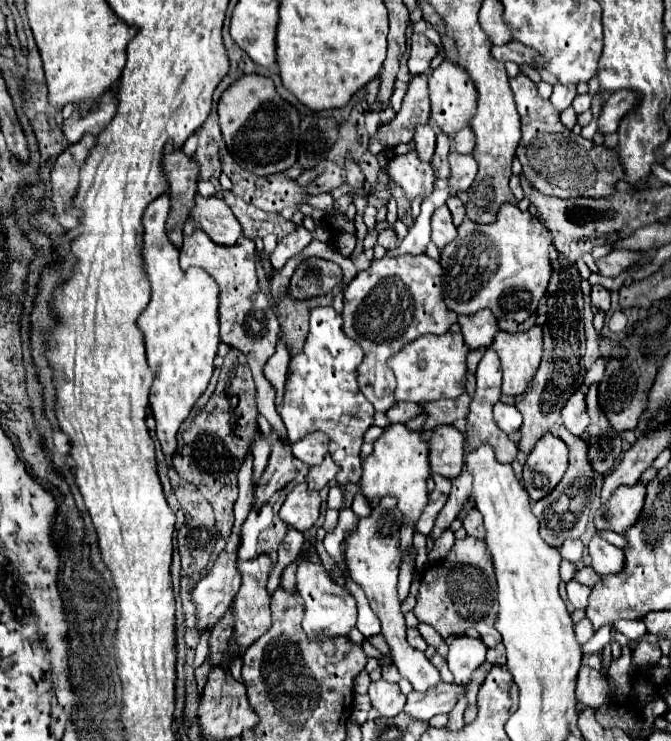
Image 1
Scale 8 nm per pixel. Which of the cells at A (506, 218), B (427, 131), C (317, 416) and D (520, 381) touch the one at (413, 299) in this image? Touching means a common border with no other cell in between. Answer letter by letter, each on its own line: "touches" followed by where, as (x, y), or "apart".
A: touches (441, 290)
B: apart
C: touches (359, 364)
D: apart

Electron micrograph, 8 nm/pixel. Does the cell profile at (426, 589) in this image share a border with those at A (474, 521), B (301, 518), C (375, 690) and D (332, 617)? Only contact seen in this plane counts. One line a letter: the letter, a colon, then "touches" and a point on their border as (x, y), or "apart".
A: touches (476, 538)
B: apart
C: apart
D: apart

